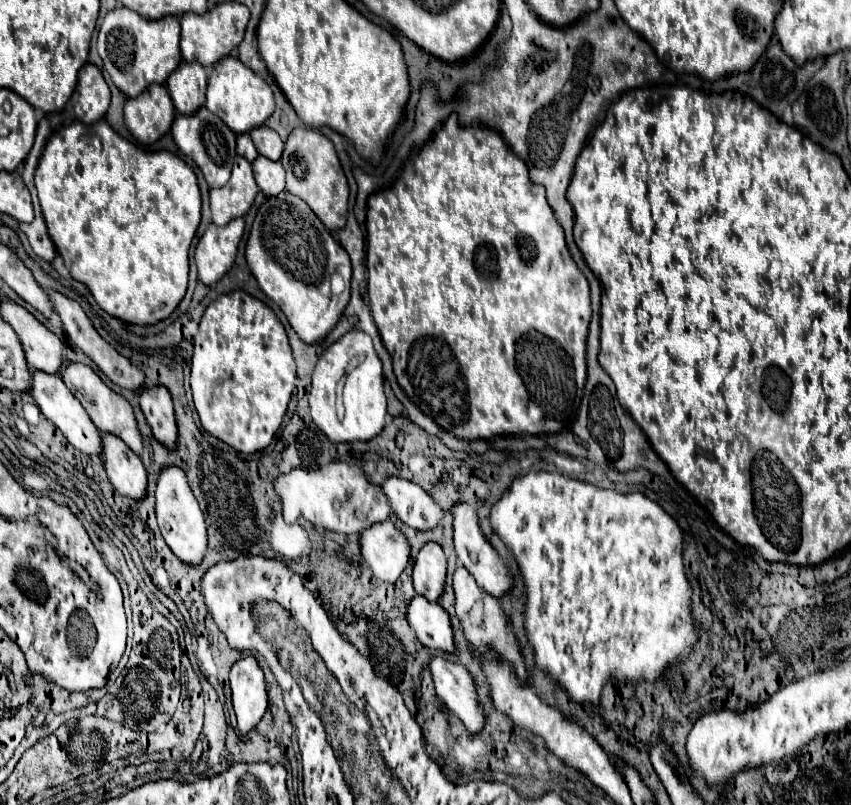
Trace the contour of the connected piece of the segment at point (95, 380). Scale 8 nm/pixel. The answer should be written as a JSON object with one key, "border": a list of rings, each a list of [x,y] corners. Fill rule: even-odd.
{"border":[[[67,364],[61,370],[61,378],[67,384],[67,388],[73,392],[73,396],[81,402],[81,406],[87,410],[87,414],[91,416],[91,420],[95,422],[95,426],[101,432],[109,432],[117,438],[121,438],[135,454],[141,454],[143,450],[143,440],[141,440],[141,432],[137,426],[137,418],[133,412],[133,406],[117,392],[113,392],[89,366],[85,364]]]}

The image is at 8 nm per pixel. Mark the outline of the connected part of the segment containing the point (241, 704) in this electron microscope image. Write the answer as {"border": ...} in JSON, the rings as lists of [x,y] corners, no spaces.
{"border":[[[253,656],[241,658],[229,672],[231,700],[241,734],[251,732],[267,712],[267,690],[263,670]]]}

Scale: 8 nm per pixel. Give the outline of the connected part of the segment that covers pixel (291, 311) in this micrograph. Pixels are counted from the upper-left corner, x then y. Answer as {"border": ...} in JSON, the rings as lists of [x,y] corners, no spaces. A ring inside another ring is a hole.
{"border":[[[289,192],[267,198],[251,226],[245,256],[261,290],[285,312],[291,328],[303,342],[315,344],[335,328],[351,298],[351,262],[301,198]],[[333,274],[339,274],[345,282],[339,294],[331,292]]]}

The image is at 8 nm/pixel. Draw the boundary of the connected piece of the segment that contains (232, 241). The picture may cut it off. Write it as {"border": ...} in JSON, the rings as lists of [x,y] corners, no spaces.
{"border":[[[235,218],[227,226],[211,224],[201,236],[195,248],[195,262],[199,268],[199,280],[207,286],[223,278],[233,266],[237,248],[245,230],[245,220]]]}

